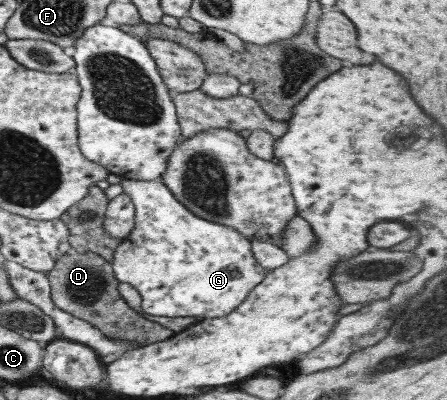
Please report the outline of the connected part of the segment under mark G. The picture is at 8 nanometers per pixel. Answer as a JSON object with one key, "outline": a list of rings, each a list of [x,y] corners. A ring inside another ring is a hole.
{"outline":[[[123,178],[124,193],[135,207],[133,230],[120,242],[114,252],[112,267],[119,283],[127,283],[140,292],[144,313],[153,319],[166,317],[221,318],[231,314],[257,286],[267,273],[253,256],[252,242],[238,230],[199,218],[159,181]]]}

